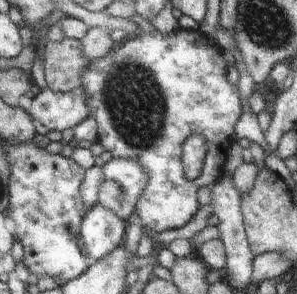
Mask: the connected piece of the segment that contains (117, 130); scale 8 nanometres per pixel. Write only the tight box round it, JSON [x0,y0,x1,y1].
[83,28,244,233]

